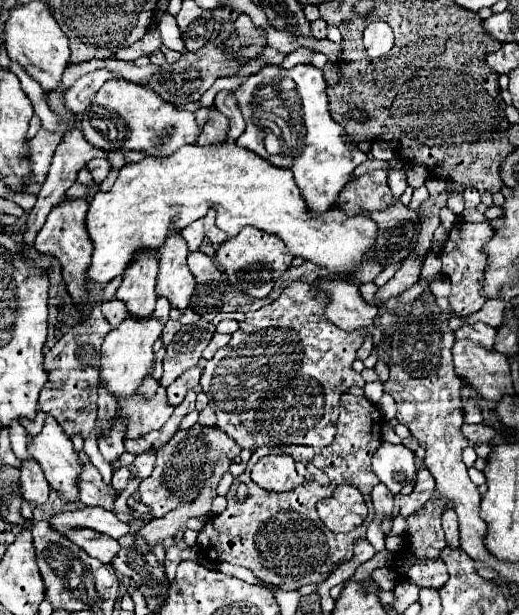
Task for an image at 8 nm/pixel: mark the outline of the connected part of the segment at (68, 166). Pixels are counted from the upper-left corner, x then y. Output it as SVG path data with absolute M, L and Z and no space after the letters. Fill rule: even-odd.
M73 117L73 119L69 121L67 129L65 129L65 135L63 135L63 139L61 139L61 143L59 143L55 155L53 155L51 169L49 169L47 179L45 179L45 183L43 183L39 195L37 195L37 203L35 203L35 207L29 211L29 217L27 217L27 231L25 231L25 243L27 243L27 245L33 245L35 233L43 227L43 221L45 221L47 213L51 211L53 205L57 205L57 203L61 201L61 197L65 195L65 191L77 181L77 173L81 171L81 167L87 165L93 158L107 158L107 155L108 153L106 151L91 147L91 145L83 139L83 135L81 135L81 131L79 131L79 127L77 127L77 119Z

